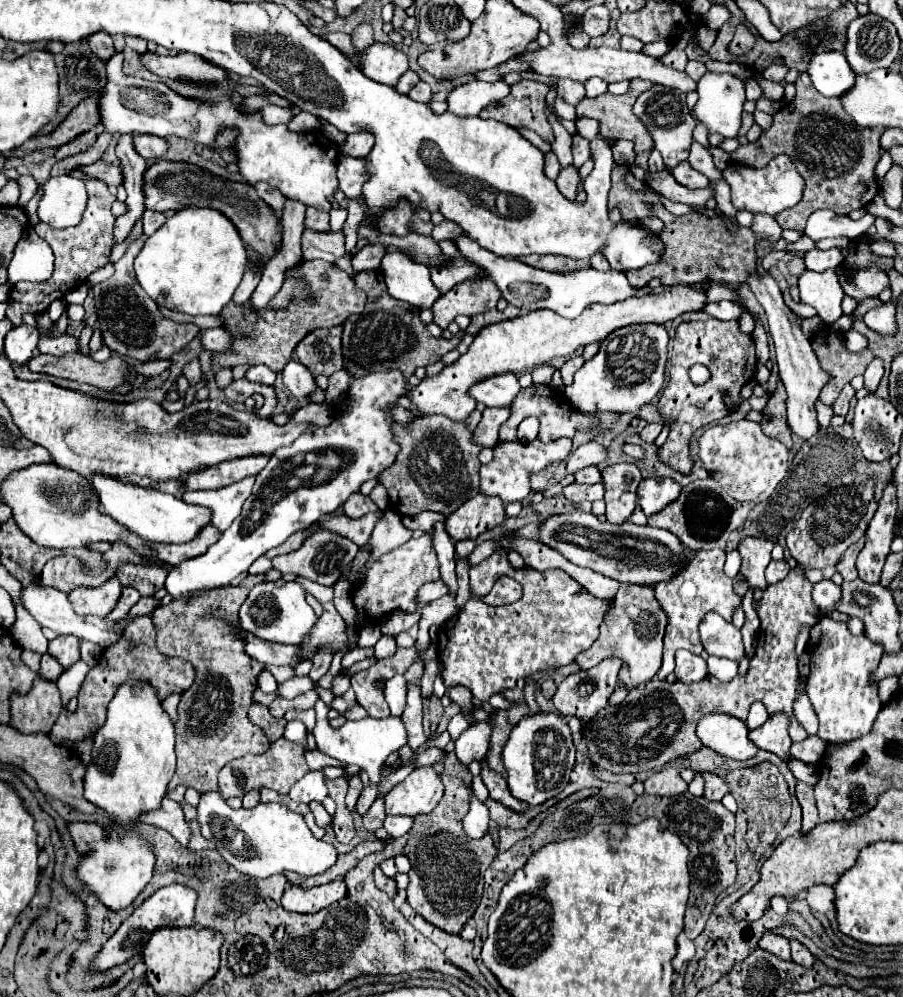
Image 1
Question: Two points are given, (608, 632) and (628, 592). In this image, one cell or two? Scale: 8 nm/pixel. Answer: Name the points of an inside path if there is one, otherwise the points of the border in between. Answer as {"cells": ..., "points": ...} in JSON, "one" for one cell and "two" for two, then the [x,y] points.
{"cells":"one","points":[[617,611]]}

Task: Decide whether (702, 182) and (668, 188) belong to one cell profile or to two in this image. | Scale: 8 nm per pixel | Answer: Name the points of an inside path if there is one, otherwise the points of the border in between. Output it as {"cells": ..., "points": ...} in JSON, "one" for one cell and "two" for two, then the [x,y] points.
{"cells":"two","points":[[669,170],[670,173],[673,175],[673,178],[679,184],[682,184],[685,188],[703,189],[709,187]]}

